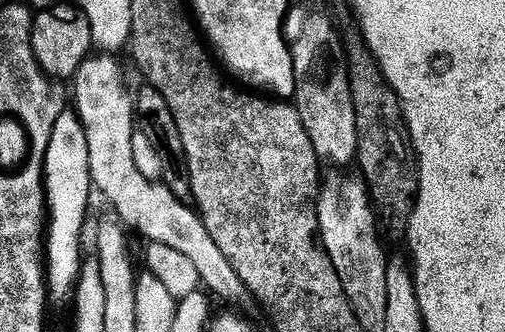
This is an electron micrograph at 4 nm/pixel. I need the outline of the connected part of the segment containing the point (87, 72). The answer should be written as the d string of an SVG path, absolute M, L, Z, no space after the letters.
M107 52L92 53L84 58L73 76L73 109L84 126L85 138L88 140L92 187L107 197L108 204L115 209L114 217L124 227L133 226L144 234L147 242L160 241L161 244L167 244L184 253L186 259L196 268L200 283L216 299L224 298L227 302L245 301L249 298L246 284L241 276L237 276L237 272L233 272L233 264L225 260L221 248L213 244L213 236L209 236L198 213L186 201L178 199L161 181L146 179L137 172L130 144L133 131L133 98L129 90L127 94L123 74L111 58L114 57Z

